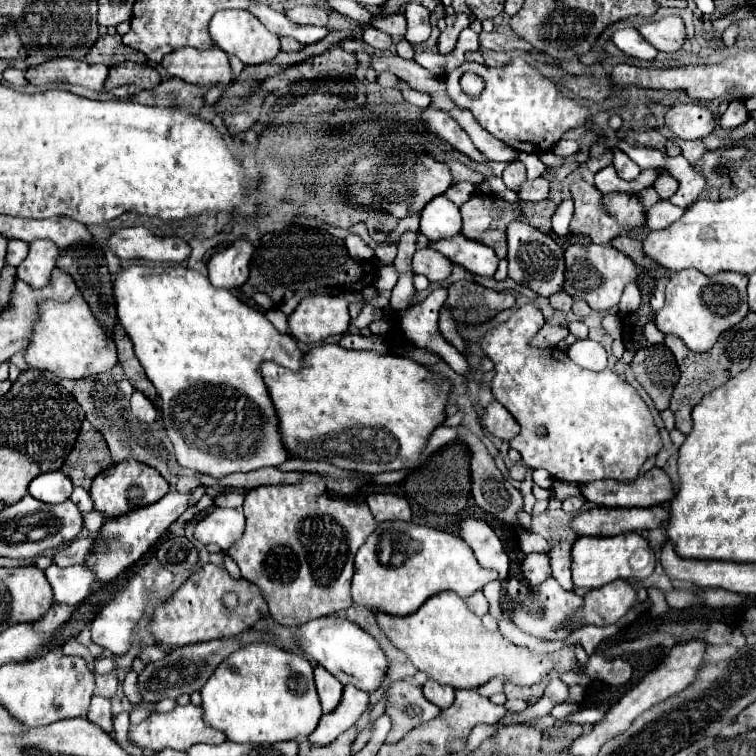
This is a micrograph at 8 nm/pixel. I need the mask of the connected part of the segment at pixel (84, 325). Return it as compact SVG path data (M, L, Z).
M75 295L67 303L49 299L39 305L39 321L25 351L25 359L33 369L47 369L63 379L85 379L111 371L111 367L117 365L117 351L111 335L99 327L87 301L81 295Z

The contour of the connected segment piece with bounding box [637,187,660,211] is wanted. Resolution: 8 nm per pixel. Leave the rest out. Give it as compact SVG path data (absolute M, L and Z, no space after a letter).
M653 187L643 189L642 191L639 191L637 195L639 195L639 201L641 201L644 211L647 210L647 208L650 206L653 206L660 199L659 195Z

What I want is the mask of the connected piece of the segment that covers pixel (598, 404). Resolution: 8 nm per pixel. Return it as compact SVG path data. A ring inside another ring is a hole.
M523 305L515 309L511 319L491 333L483 337L483 351L495 363L495 379L493 379L493 395L497 401L519 421L521 433L511 439L511 447L521 453L521 459L531 469L545 469L557 481L565 483L591 483L597 479L615 479L615 481L633 481L649 457L655 457L661 447L661 435L655 427L651 411L647 403L639 397L639 393L629 385L619 373L611 369L589 371L575 365L567 353L559 349L537 349L531 347L531 337L543 327L543 315L535 305ZM545 427L547 435L539 437L537 429Z

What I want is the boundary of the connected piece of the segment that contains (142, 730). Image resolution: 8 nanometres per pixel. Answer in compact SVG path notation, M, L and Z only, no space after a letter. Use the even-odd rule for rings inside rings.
M193 703L183 705L183 707L175 707L169 713L151 713L145 721L141 721L137 727L131 727L129 731L129 739L139 745L141 749L151 749L151 751L161 751L161 749L175 749L175 751L187 751L191 745L197 743L209 743L209 745L219 745L223 743L227 737L213 729L211 725L207 725L203 721L203 709L195 707Z

